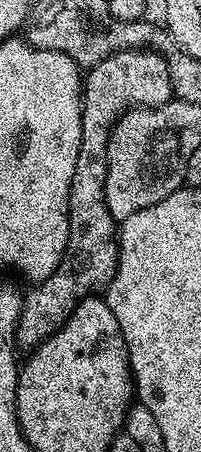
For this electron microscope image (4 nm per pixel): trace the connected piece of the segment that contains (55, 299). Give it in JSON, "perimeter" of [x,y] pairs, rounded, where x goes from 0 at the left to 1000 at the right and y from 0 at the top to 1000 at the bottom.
{"perimeter":[[[677,108],[587,113],[483,146],[448,150],[413,175],[413,265],[403,268],[403,330],[383,338],[383,365],[343,418],[343,533],[333,560],[294,580],[294,591],[234,617],[169,628],[174,644],[134,644],[114,666],[114,690],[95,704],[85,759],[100,770],[169,772],[269,732],[289,732],[388,670],[527,646],[552,615],[592,584],[592,542],[582,535],[582,487],[552,476],[522,445],[522,400],[532,398],[532,323],[552,310],[552,288],[572,270],[627,246],[677,237],[796,237],[846,228],[871,199],[851,186],[851,164],[831,142],[831,122],[771,108]]]}

